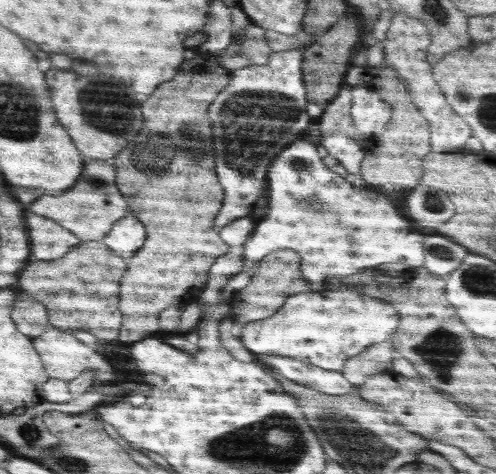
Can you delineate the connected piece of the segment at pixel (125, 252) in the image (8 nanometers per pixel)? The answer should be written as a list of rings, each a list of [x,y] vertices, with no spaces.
[[[126,214],[124,220],[120,219],[112,225],[102,241],[114,254],[130,258],[144,244],[144,226],[140,220],[132,218],[132,214]]]

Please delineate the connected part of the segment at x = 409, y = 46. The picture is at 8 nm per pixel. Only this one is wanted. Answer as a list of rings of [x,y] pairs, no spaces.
[[[395,12],[383,43],[385,60],[388,60],[398,70],[400,76],[404,76],[408,80],[406,88],[412,94],[412,102],[418,106],[418,110],[430,122],[432,152],[452,152],[452,150],[462,148],[468,142],[468,138],[472,136],[470,126],[446,104],[444,94],[440,92],[440,88],[436,86],[436,82],[432,78],[432,66],[426,62],[427,48],[431,43],[431,36],[428,30],[424,28],[424,24],[407,14]]]

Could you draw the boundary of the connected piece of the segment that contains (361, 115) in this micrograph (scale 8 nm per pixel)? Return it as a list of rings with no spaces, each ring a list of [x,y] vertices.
[[[362,86],[351,87],[352,104],[350,116],[354,128],[364,134],[380,134],[390,122],[392,107],[378,98],[378,94]]]

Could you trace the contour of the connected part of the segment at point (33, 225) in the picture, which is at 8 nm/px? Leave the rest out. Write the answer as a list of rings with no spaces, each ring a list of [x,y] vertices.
[[[26,214],[26,224],[34,260],[56,260],[82,242],[72,232],[68,232],[66,228],[44,216]]]

